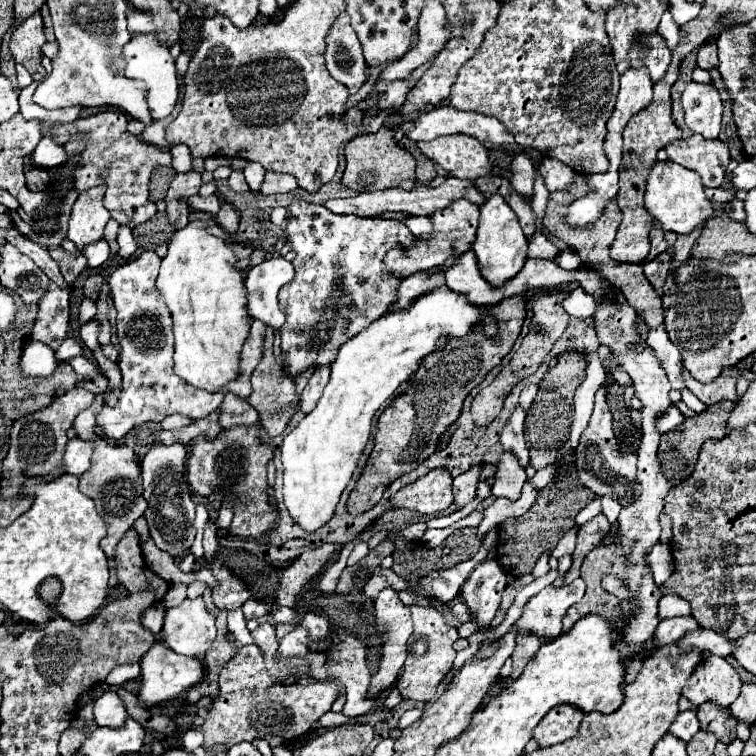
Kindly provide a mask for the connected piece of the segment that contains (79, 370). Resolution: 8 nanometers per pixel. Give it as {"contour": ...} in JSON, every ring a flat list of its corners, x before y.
{"contour":[[78,356,78,358,70,360,70,366,74,368,76,374,80,374,80,376,88,376,94,384,98,384,100,390,106,390,106,388,108,388,108,380,106,380,106,376,102,376,102,372,98,370,98,366,92,364,86,356]]}

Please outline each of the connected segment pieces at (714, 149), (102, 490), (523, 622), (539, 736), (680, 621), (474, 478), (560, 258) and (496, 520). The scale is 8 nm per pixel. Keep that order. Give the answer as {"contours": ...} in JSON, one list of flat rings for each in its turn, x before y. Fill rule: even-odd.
{"contours":[[[700,134,674,140,666,146,668,160,682,164,700,174,704,186,718,188,724,180,726,166,730,162,728,144,722,140,706,140]],[[104,392,96,394,90,408,84,410,82,414,78,414,78,418,74,420,74,430,76,430,78,438,88,438,88,442,94,444,92,464,80,476,80,492,90,496,96,502,96,510,100,512,100,516,106,522,106,528,108,528,108,534,102,538,100,546,108,556,112,556,114,546,120,542,124,532,134,526,136,518,140,518,146,512,148,504,140,496,144,488,140,482,140,466,136,464,134,450,130,446,112,446,96,434,96,410,100,410,102,406,104,406]],[[576,578,564,586,546,586,540,594,530,598,522,616,514,624,514,630,526,630,540,638,560,636,562,634,562,618,566,610,580,602,584,596,584,582]],[[556,706,542,718,542,724,534,728,532,738,538,742,538,748,546,748,578,734,578,726,582,722,582,710,574,710,572,706]],[[682,616,662,618,658,628,656,628,656,634,654,634,654,644,664,646,664,644,670,644,670,642,676,642,686,632,692,632,692,630,698,630,698,628,700,628,700,624,692,618,682,618]],[[474,466,472,470,460,474,454,478,454,508,462,508,470,504,476,498,476,486,478,486,478,474,480,466]],[[570,248,560,250,552,260,554,260,560,268,564,268,564,270,576,270,576,268,582,264,582,260,578,258,578,254,576,254,574,250,570,250]],[[526,484,522,488,522,494,518,500,508,500,508,498,494,498,494,502,482,510,482,522,476,526,478,532,478,540,482,540,490,528,502,524,506,518,512,516,522,516,536,500,538,490,532,488,530,484]]]}

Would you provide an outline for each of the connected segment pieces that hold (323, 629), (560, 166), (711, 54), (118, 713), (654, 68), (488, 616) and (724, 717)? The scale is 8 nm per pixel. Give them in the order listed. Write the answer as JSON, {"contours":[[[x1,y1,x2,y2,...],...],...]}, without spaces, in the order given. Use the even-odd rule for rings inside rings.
{"contours":[[[316,612,304,614,304,616,298,620,298,626,302,626,302,628,308,630,310,640,322,640,322,638,326,636,326,632,330,630,328,620,326,620,322,614,316,614]],[[543,158,540,162,540,174,550,194,558,190,568,190,574,184,576,176,576,172,570,166,556,158]],[[706,42,700,50,698,50,698,66,710,70,712,66,718,64,718,56,716,56,716,44,714,42]],[[104,692,94,700,94,718,98,726,118,728,126,720,126,708,116,692]],[[660,32,646,36,636,34,628,50,628,62,630,68,648,68,652,82,658,82,670,64,670,48,666,46,666,40,660,36]],[[492,558,484,560,484,564,478,564,474,572,466,578,460,590,460,600,468,606,468,612,472,614,480,630,490,626,500,606,500,596,506,584,508,584,506,572]],[[706,702,698,706,698,720,700,728,712,732,722,742,732,742,736,738,736,718,726,710,714,706,712,702]]]}

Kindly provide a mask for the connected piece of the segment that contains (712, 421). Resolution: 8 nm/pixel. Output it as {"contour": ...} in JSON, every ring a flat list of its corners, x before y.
{"contour":[[714,404,714,406,708,406,706,412,702,414,696,414,692,418,686,418,684,424,676,430,670,430,662,436,662,442,658,446,658,460,660,460,660,466,662,466,662,474,666,476,666,480,672,484,672,486,678,486,680,482,684,482,692,470,694,470,694,464,698,460,698,452,702,448,702,444,710,438,724,438,728,428,726,428,726,418,730,414,732,408,724,408,724,404]]}

